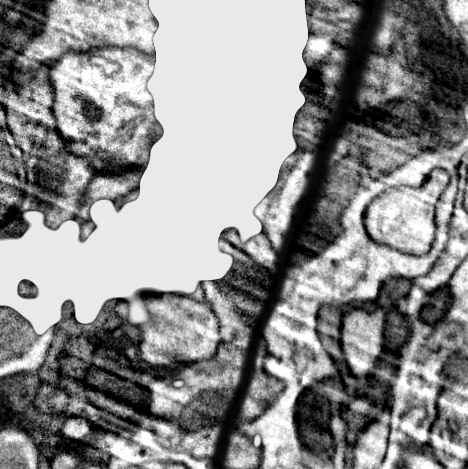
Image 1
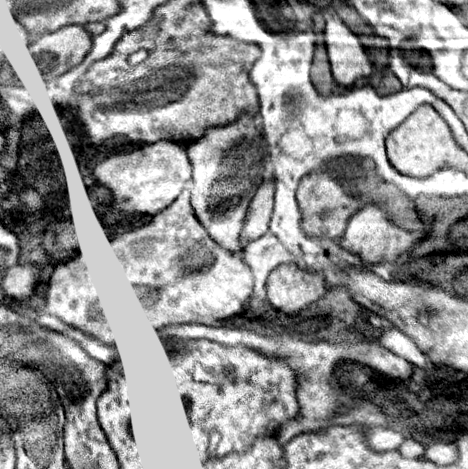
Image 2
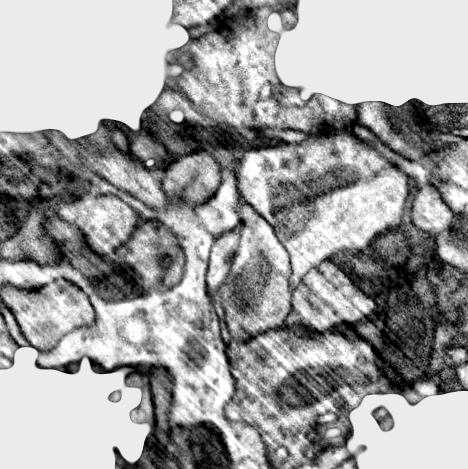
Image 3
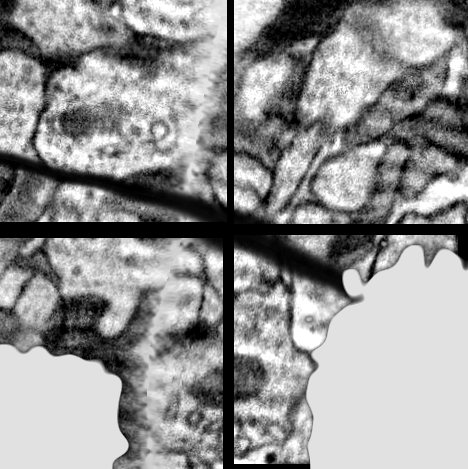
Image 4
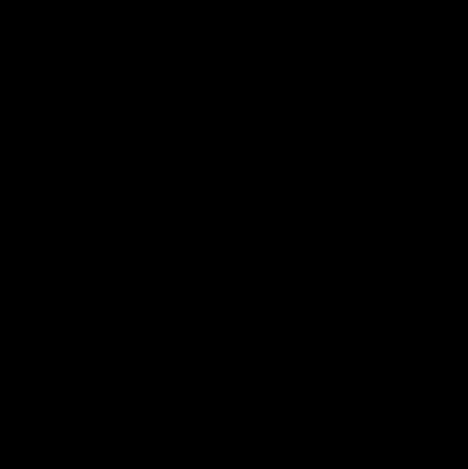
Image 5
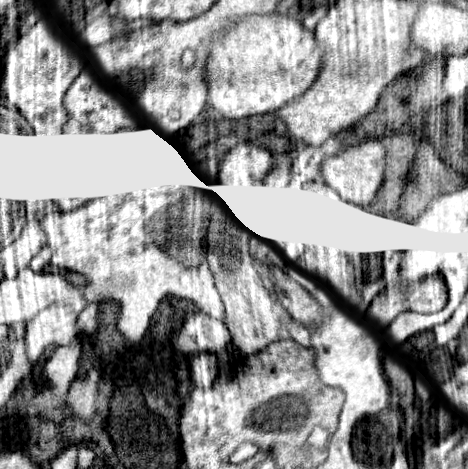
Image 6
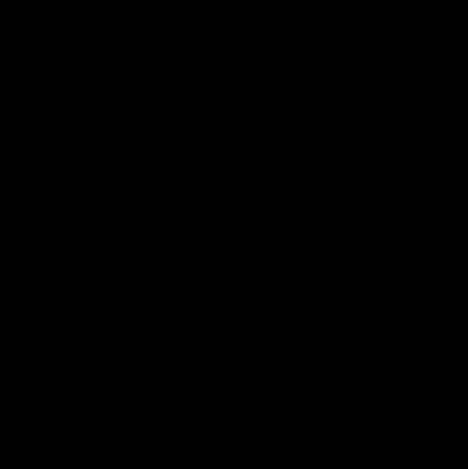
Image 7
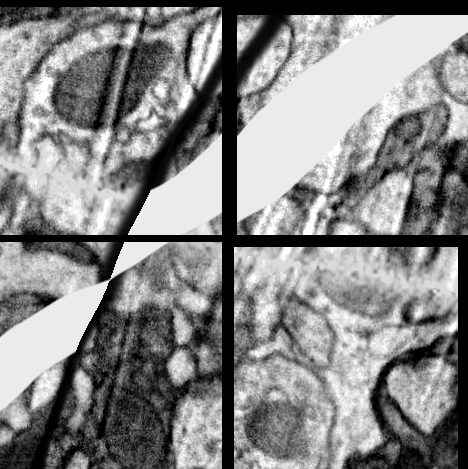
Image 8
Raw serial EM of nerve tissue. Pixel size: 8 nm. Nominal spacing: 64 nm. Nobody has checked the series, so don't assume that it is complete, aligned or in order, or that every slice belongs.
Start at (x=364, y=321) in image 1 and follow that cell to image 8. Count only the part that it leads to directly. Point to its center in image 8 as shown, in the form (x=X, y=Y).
(x=424, y=388)

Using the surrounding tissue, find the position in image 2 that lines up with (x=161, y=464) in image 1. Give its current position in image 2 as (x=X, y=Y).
(x=58, y=75)

